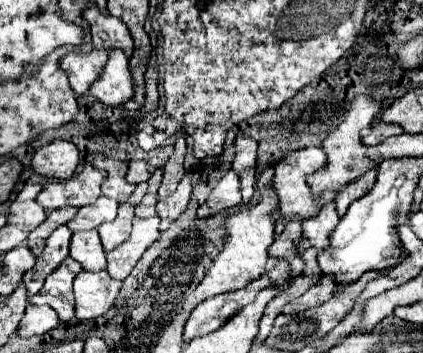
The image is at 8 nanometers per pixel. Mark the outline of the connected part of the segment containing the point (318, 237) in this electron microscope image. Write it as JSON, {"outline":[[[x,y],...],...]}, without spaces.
{"outline":[[[335,203],[325,205],[325,209],[317,213],[317,217],[305,219],[303,221],[303,241],[299,243],[299,251],[305,251],[309,247],[325,249],[325,245],[329,245],[329,233],[335,229],[337,223],[339,223],[339,215],[337,215]]]}

